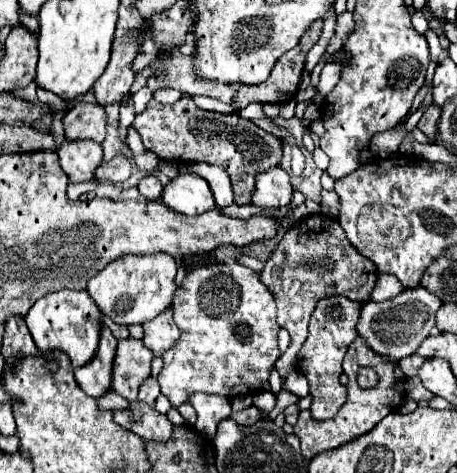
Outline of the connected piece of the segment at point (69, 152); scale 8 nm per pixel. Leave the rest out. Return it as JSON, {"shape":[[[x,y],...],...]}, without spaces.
{"shape":[[[64,141],[58,157],[70,183],[94,181],[94,171],[102,163],[102,145],[94,141]]]}

